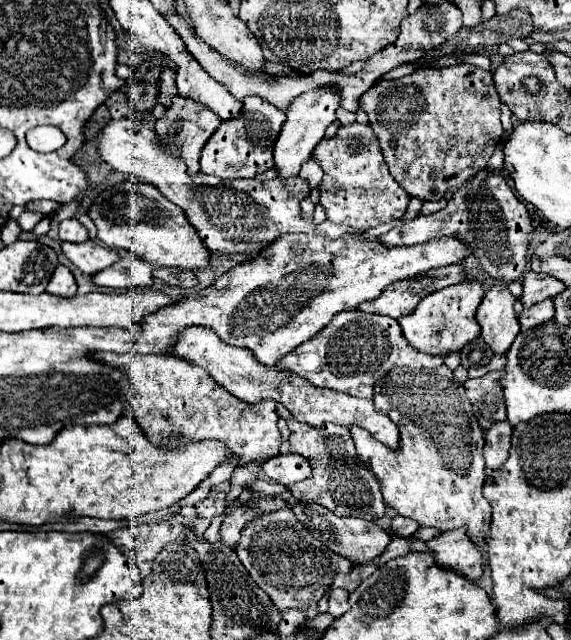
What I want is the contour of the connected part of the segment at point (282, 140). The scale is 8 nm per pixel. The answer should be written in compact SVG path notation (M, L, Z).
M317 87L305 95L299 95L291 107L287 109L287 121L283 123L283 129L275 143L275 165L279 169L279 177L291 177L297 175L301 169L301 163L313 153L313 147L323 139L325 129L337 119L335 111L341 105L341 95L337 95L337 87Z

